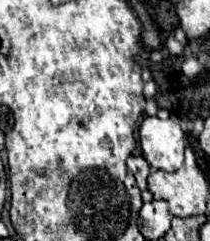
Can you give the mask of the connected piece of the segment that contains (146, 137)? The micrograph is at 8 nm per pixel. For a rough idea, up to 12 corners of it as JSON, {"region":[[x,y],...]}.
{"region":[[145,117],[143,157],[153,169],[183,165],[187,135],[175,119]]}

